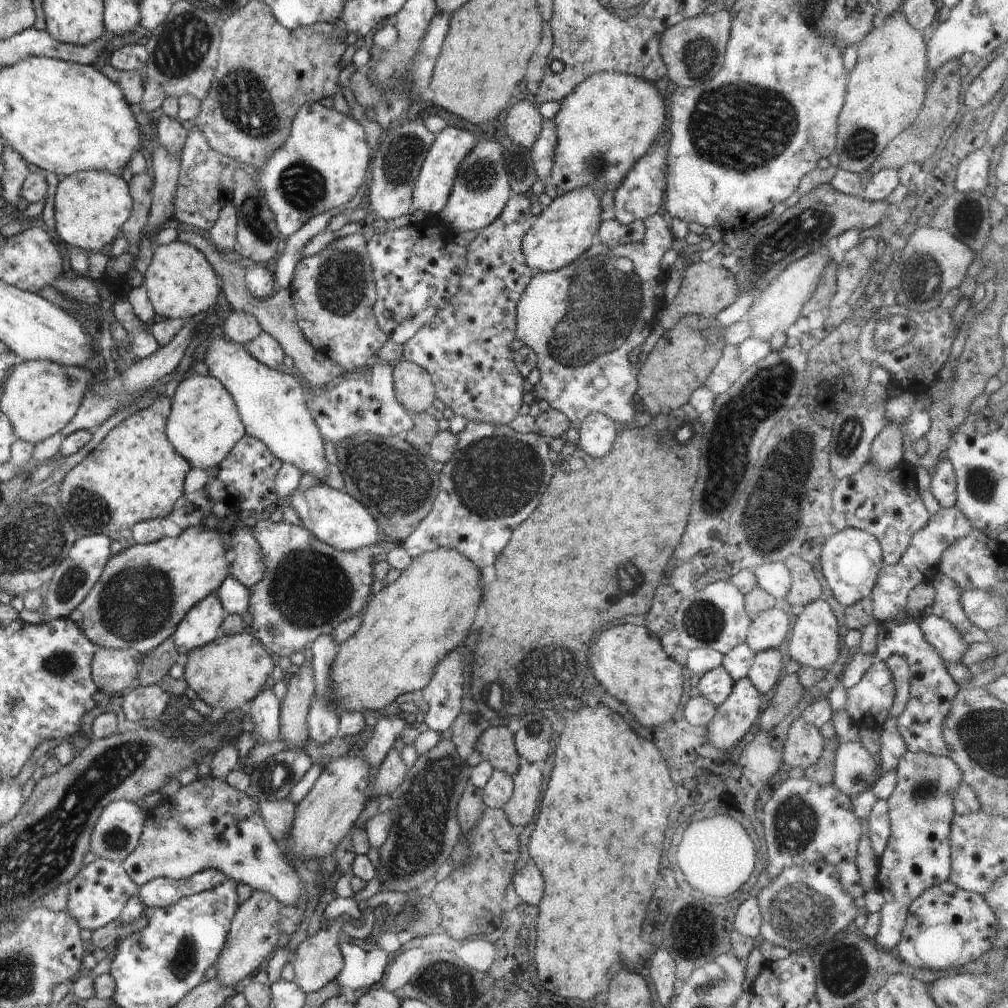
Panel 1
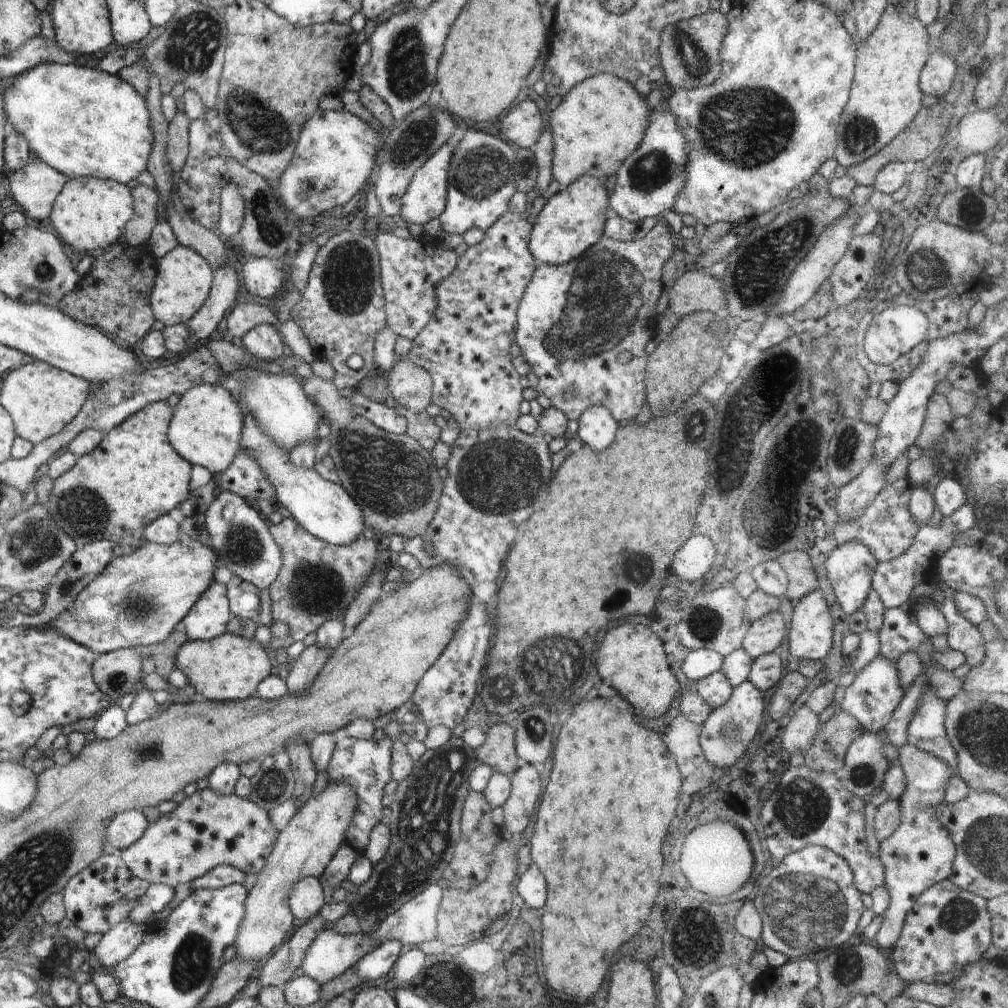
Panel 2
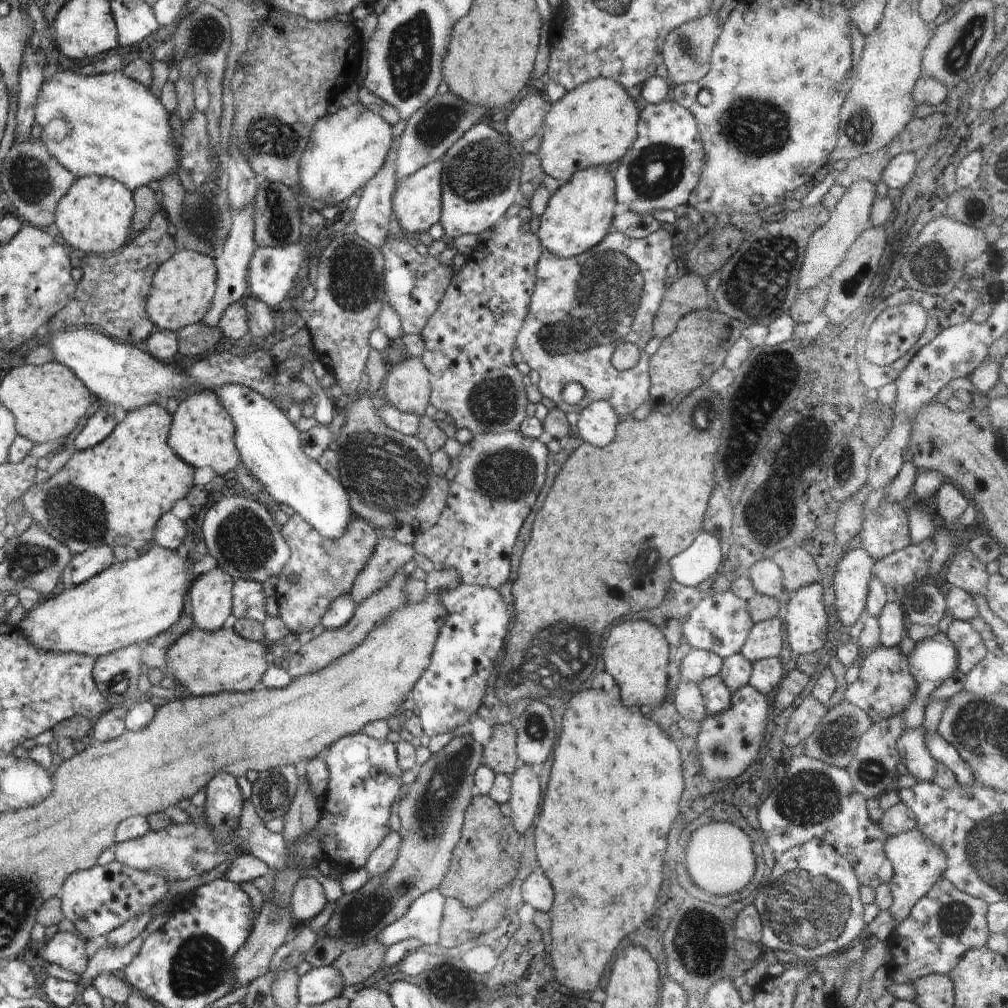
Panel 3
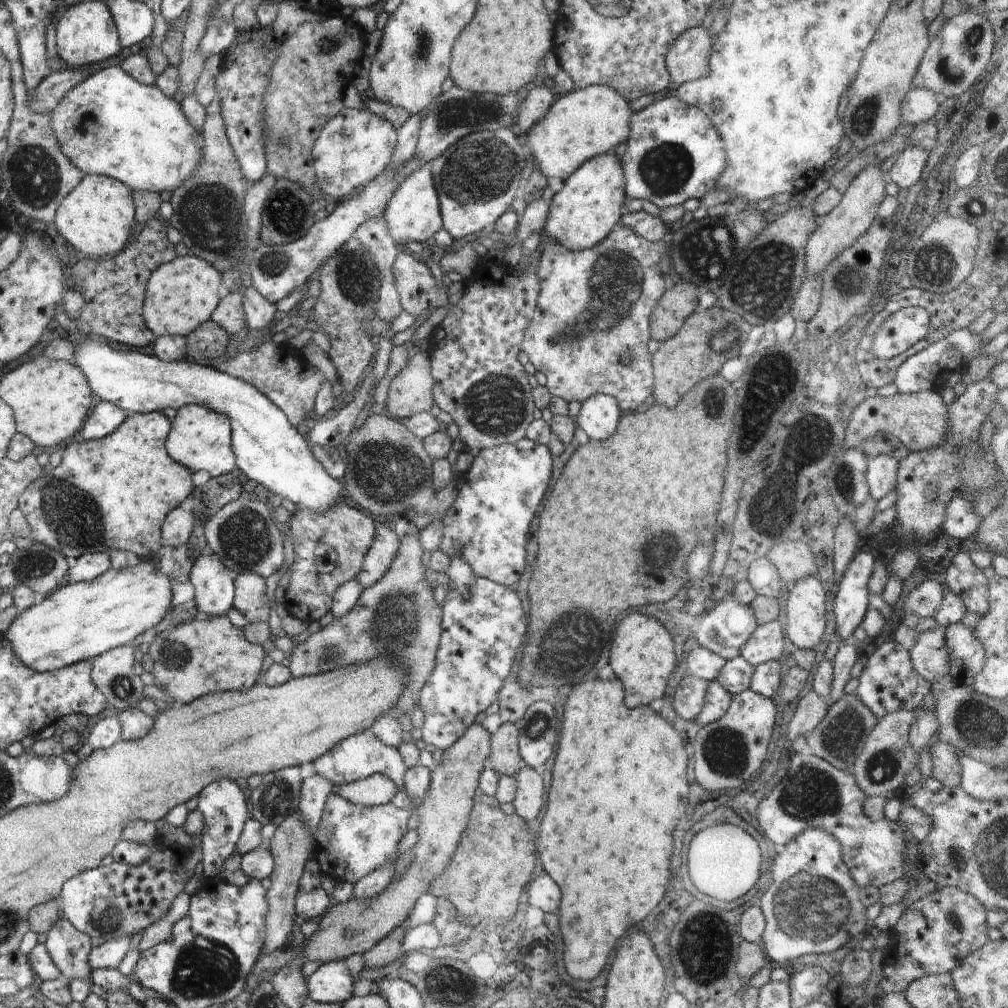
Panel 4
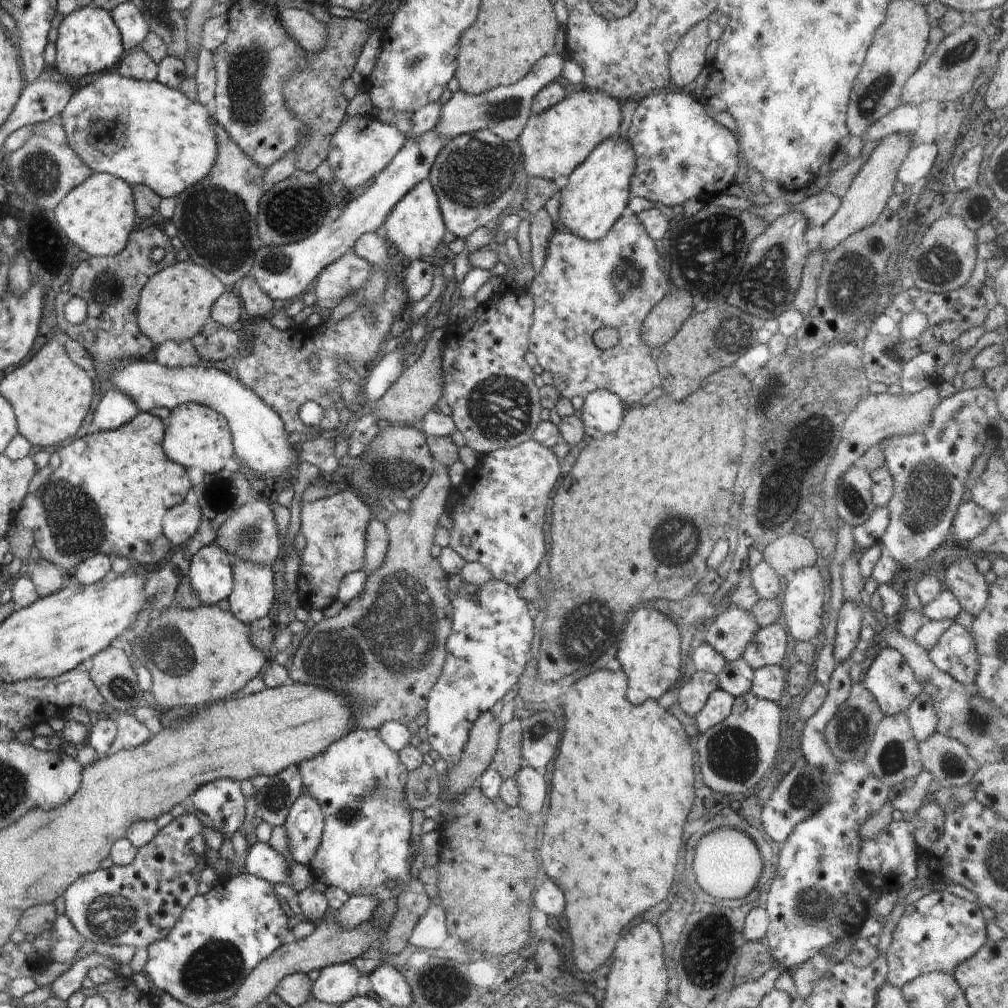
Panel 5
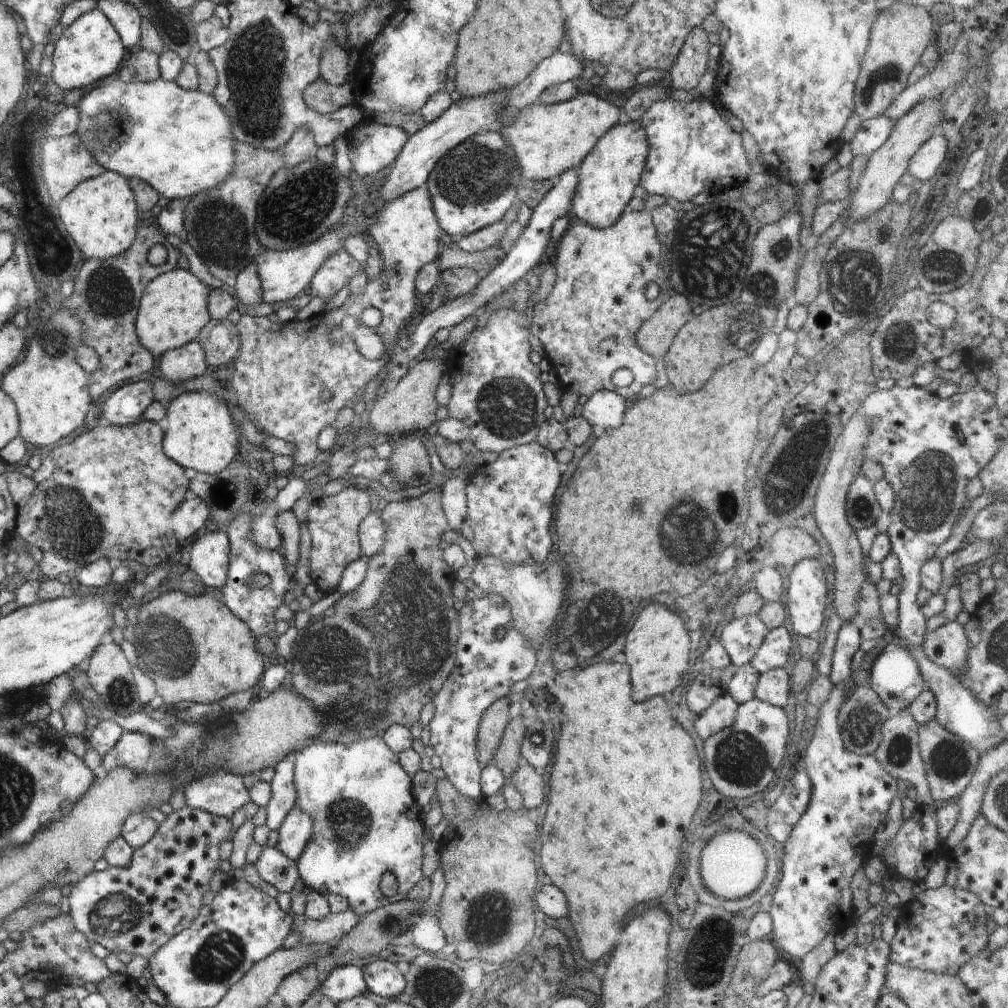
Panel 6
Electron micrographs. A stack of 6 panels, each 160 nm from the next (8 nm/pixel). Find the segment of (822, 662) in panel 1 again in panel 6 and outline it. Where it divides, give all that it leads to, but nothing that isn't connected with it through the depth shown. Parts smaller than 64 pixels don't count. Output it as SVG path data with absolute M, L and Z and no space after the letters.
M817 558L802 559L797 562L788 576L788 590L785 590L788 602L786 609L790 617L792 628L802 637L815 637L822 624L824 624L824 609L828 602L829 594L822 565Z

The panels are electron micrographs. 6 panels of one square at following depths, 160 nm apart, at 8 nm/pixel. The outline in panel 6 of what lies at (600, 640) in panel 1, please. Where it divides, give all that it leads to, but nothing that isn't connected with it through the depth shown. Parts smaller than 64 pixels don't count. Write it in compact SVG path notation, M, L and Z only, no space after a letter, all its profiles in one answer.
M650 602L638 613L627 632L624 649L631 674L631 699L644 702L653 696L672 692L682 684L682 674L688 670L690 637L679 614L666 605Z

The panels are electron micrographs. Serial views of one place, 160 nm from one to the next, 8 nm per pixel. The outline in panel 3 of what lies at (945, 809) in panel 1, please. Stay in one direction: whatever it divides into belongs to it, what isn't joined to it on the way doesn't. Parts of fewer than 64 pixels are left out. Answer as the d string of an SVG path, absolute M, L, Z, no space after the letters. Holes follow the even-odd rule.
M918 727L914 730L904 730L896 746L909 775L914 776L918 783L932 782L936 776L936 760L925 745L923 728ZM912 828L907 832L888 836L884 842L884 854L892 862L894 876L888 886L893 898L890 914L894 916L894 924L900 926L914 907L914 904L926 895L926 892L943 878L944 870L948 866L948 858L944 850L936 843L930 843L920 828Z

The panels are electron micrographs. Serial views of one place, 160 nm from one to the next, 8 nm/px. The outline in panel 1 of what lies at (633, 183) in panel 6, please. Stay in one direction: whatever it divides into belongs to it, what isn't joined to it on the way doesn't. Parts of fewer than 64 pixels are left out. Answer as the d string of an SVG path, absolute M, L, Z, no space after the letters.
M576 188L563 196L557 196L548 207L537 209L532 227L522 242L524 262L536 272L554 272L572 264L585 251L590 251L600 228L603 209L601 198L592 188Z

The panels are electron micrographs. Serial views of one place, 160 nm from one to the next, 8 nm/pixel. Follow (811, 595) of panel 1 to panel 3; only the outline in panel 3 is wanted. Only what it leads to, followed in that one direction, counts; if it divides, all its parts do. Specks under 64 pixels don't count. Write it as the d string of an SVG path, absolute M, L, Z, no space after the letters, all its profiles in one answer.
M804 548L780 550L771 559L782 570L783 589L790 591L791 594L821 580L814 558Z

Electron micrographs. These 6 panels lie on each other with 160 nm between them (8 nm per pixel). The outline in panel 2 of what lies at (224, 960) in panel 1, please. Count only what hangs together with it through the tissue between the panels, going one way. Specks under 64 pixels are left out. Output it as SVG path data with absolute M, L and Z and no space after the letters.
M329 782L320 794L312 792L310 798L296 810L286 828L279 831L270 858L258 875L254 888L247 892L244 902L244 919L233 943L240 962L260 962L268 953L282 947L294 920L288 904L292 886L300 878L320 879L344 842L357 806L358 796L348 782Z

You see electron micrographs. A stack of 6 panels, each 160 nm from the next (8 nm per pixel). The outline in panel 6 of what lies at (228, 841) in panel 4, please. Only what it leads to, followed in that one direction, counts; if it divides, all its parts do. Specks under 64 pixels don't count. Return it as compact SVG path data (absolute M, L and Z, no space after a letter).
M217 768L213 773L194 777L180 788L190 808L231 819L234 812L251 801L242 779L242 775Z

